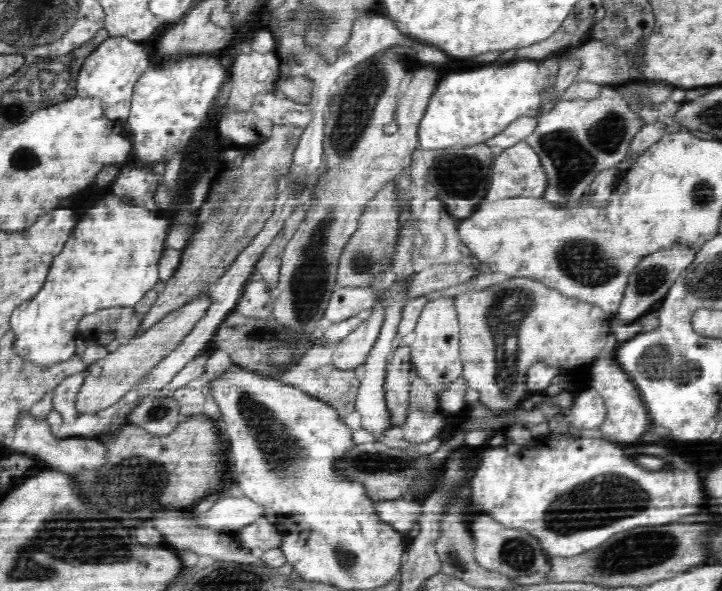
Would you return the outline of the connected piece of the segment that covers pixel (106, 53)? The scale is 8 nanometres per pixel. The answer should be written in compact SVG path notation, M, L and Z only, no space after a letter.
M125 36L108 37L84 59L76 79L77 96L100 99L105 115L109 119L122 121L129 115L135 84L150 66L148 52L140 42Z

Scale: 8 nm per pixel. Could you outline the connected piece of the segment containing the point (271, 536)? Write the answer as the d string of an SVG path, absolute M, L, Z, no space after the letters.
M264 517L258 518L252 524L239 528L231 534L233 540L237 541L241 548L262 553L279 548L283 536L282 531Z

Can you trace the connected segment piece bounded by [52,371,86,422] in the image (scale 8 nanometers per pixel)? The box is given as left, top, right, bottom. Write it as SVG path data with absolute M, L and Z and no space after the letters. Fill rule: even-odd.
M80 371L67 376L54 390L52 404L54 410L60 412L64 422L76 420L76 398L84 382L86 371Z

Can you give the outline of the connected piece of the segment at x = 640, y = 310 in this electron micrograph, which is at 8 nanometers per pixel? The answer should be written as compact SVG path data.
M674 246L663 248L642 259L642 262L630 273L624 296L622 296L620 306L618 306L614 317L622 324L632 324L637 322L646 312L655 311L667 296L667 292L675 280L695 260L697 252L698 247Z

